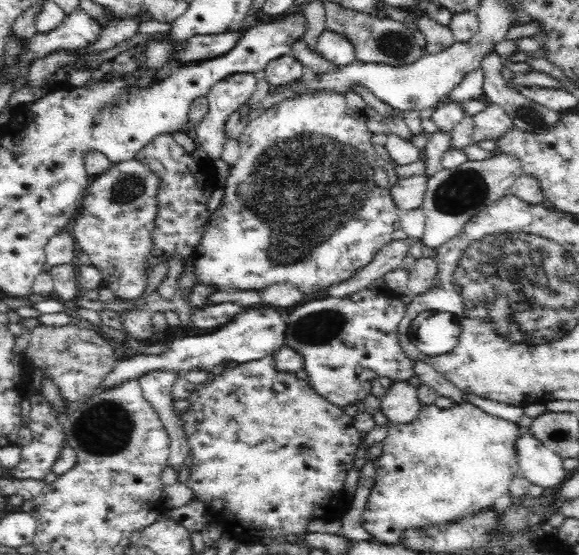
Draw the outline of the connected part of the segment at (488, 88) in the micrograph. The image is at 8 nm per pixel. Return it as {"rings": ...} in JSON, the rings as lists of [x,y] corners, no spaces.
{"rings":[[[494,48],[487,50],[486,54],[480,61],[480,67],[484,72],[483,78],[483,95],[488,97],[493,104],[499,106],[510,118],[514,127],[523,130],[524,132],[531,133],[545,133],[546,130],[554,128],[556,122],[558,122],[559,112],[550,110],[546,106],[542,106],[537,102],[528,100],[526,97],[518,94],[515,90],[507,88],[505,78],[502,76],[503,72],[502,57]]]}

